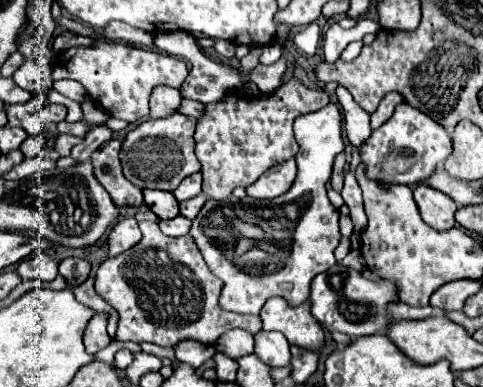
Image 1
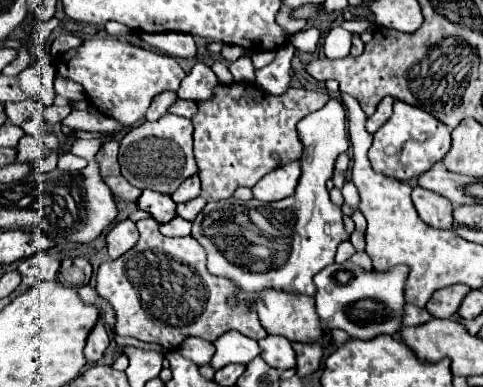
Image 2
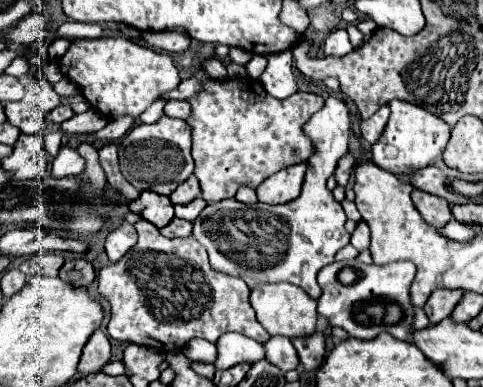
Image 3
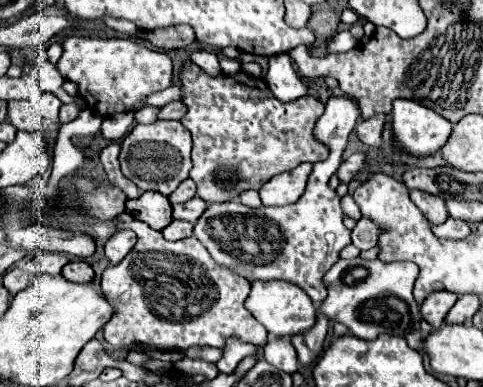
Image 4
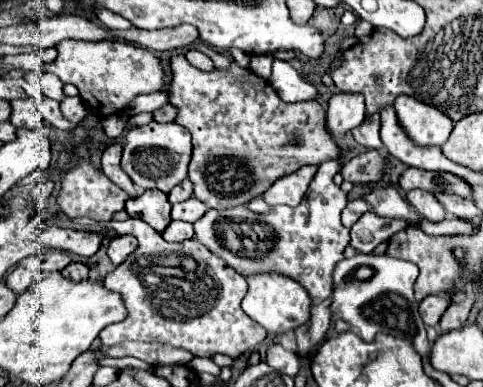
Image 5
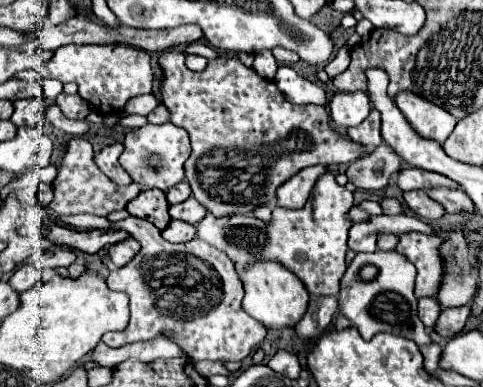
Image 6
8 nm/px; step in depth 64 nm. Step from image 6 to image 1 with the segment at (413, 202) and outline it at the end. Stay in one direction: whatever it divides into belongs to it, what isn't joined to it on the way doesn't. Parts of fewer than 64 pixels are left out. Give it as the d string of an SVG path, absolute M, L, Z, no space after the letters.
M418 184L414 188L414 202L420 210L422 220L430 224L434 230L448 230L456 224L456 204L454 200L448 200L448 196L444 196L442 192L436 192L426 184Z

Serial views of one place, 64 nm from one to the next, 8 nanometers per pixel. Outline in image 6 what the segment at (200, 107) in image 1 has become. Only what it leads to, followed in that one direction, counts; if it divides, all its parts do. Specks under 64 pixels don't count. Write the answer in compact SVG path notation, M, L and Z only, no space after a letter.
M158 104L150 114L148 114L148 118L146 118L150 124L164 124L164 122L168 122L168 110L162 106L162 104Z

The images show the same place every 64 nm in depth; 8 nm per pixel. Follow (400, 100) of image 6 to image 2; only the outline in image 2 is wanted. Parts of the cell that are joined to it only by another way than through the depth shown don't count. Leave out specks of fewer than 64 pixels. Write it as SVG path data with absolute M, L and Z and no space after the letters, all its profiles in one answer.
M396 100L390 120L374 134L368 158L372 162L372 168L376 168L378 172L408 182L418 178L418 174L426 172L428 168L432 168L432 164L440 162L446 156L448 148L450 148L450 128L446 124L442 124L432 114L416 106Z

